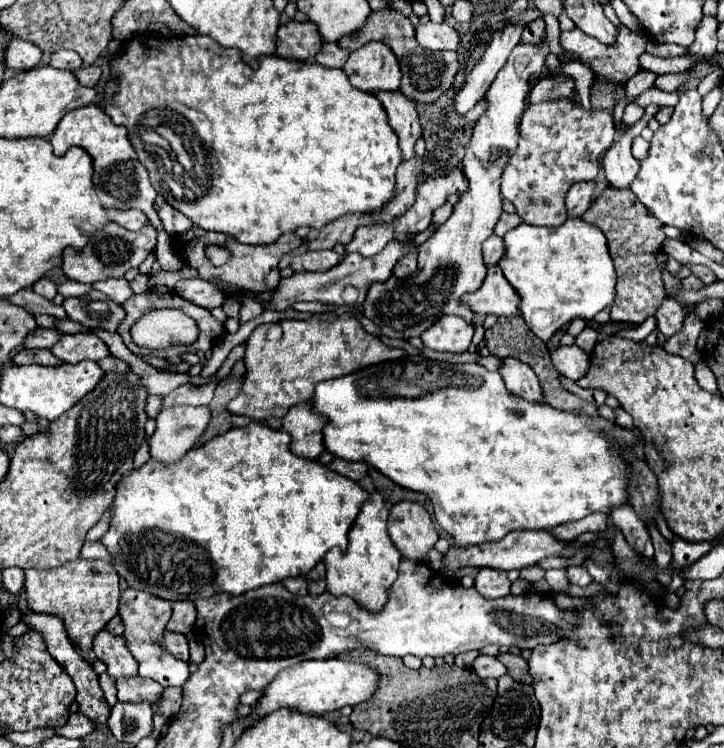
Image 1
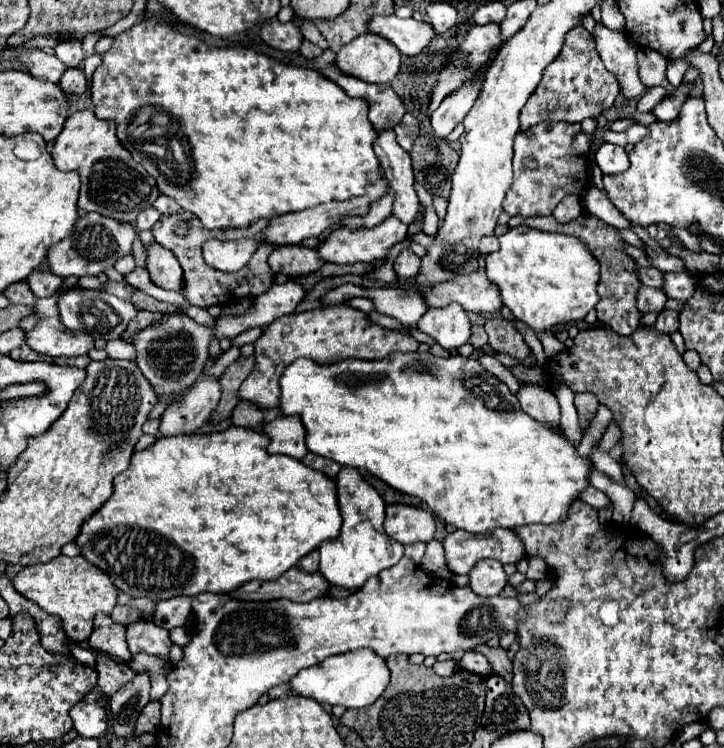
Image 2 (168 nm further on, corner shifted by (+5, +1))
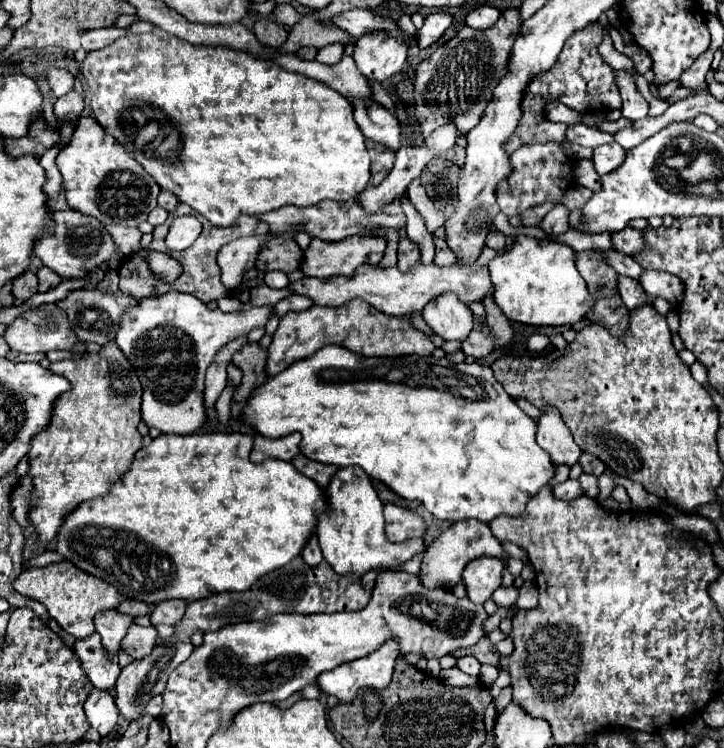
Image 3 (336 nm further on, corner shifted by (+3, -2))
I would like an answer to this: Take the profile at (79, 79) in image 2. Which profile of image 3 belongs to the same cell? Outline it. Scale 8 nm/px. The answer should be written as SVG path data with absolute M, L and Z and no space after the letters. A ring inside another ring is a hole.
M71 91L63 97L59 97L53 105L53 115L59 119L59 121L79 121L83 113L83 97L77 93L77 91Z

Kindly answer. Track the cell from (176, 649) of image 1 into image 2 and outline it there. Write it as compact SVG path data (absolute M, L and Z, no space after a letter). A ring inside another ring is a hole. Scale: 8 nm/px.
M139 620L127 626L127 644L131 654L147 652L147 654L157 654L161 658L167 658L173 646L169 638L169 630L149 620Z

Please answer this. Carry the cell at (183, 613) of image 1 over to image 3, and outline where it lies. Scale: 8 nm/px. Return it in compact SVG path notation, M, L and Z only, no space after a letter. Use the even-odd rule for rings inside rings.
M167 599L159 605L155 605L155 609L149 613L151 625L159 625L159 623L175 625L175 623L179 623L183 613L185 613L185 607L187 607L187 601L183 601L183 599Z

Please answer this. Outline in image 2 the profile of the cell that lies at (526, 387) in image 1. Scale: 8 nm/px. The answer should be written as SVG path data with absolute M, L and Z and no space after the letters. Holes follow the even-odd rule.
M521 382L517 398L519 398L521 408L529 416L533 416L535 420L549 422L553 426L559 424L559 418L561 418L561 414L559 414L559 402L553 396L553 392L549 392L547 388Z

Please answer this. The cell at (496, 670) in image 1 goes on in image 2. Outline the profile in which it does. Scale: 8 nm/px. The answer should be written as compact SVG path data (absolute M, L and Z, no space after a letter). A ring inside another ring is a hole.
M465 652L463 658L459 660L459 666L463 670L469 670L473 674L479 674L479 676L487 676L489 674L489 660L485 660L485 656L481 656L479 652Z

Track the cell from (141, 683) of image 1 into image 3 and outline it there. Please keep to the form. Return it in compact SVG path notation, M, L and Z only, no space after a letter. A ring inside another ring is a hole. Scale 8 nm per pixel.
M93 633L85 639L77 639L73 645L73 651L79 657L81 667L87 673L87 677L91 679L91 683L97 689L113 691L115 681L121 673L121 667L117 665L117 655L103 651L99 635Z

